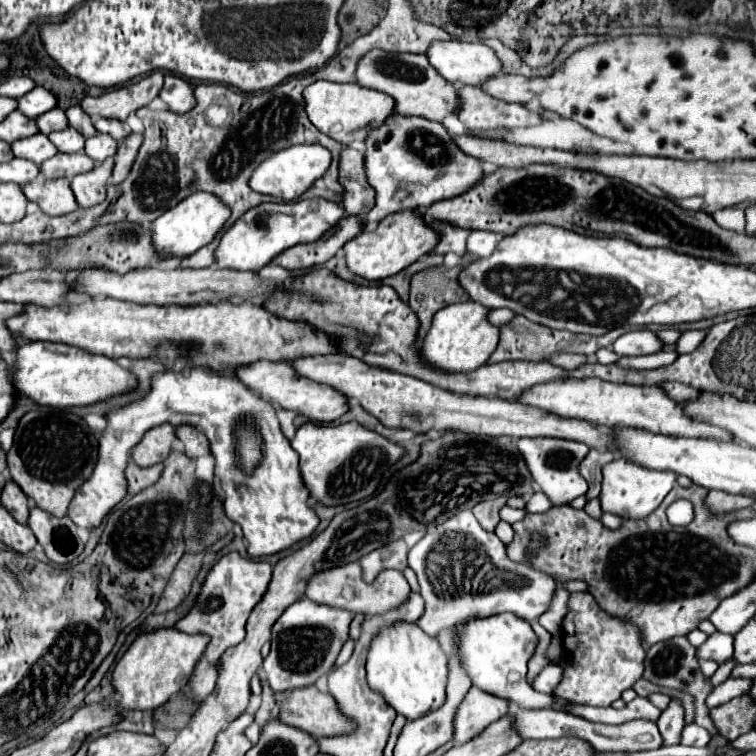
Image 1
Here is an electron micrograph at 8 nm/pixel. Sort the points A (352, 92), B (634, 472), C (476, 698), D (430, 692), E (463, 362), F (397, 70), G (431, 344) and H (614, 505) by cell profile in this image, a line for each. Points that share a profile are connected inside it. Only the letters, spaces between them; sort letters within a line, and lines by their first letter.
A
B H
C
D
E G
F

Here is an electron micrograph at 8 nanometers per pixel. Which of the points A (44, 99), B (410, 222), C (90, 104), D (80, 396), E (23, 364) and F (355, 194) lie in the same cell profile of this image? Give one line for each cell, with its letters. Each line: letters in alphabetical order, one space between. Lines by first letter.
A
B
C
D E
F

